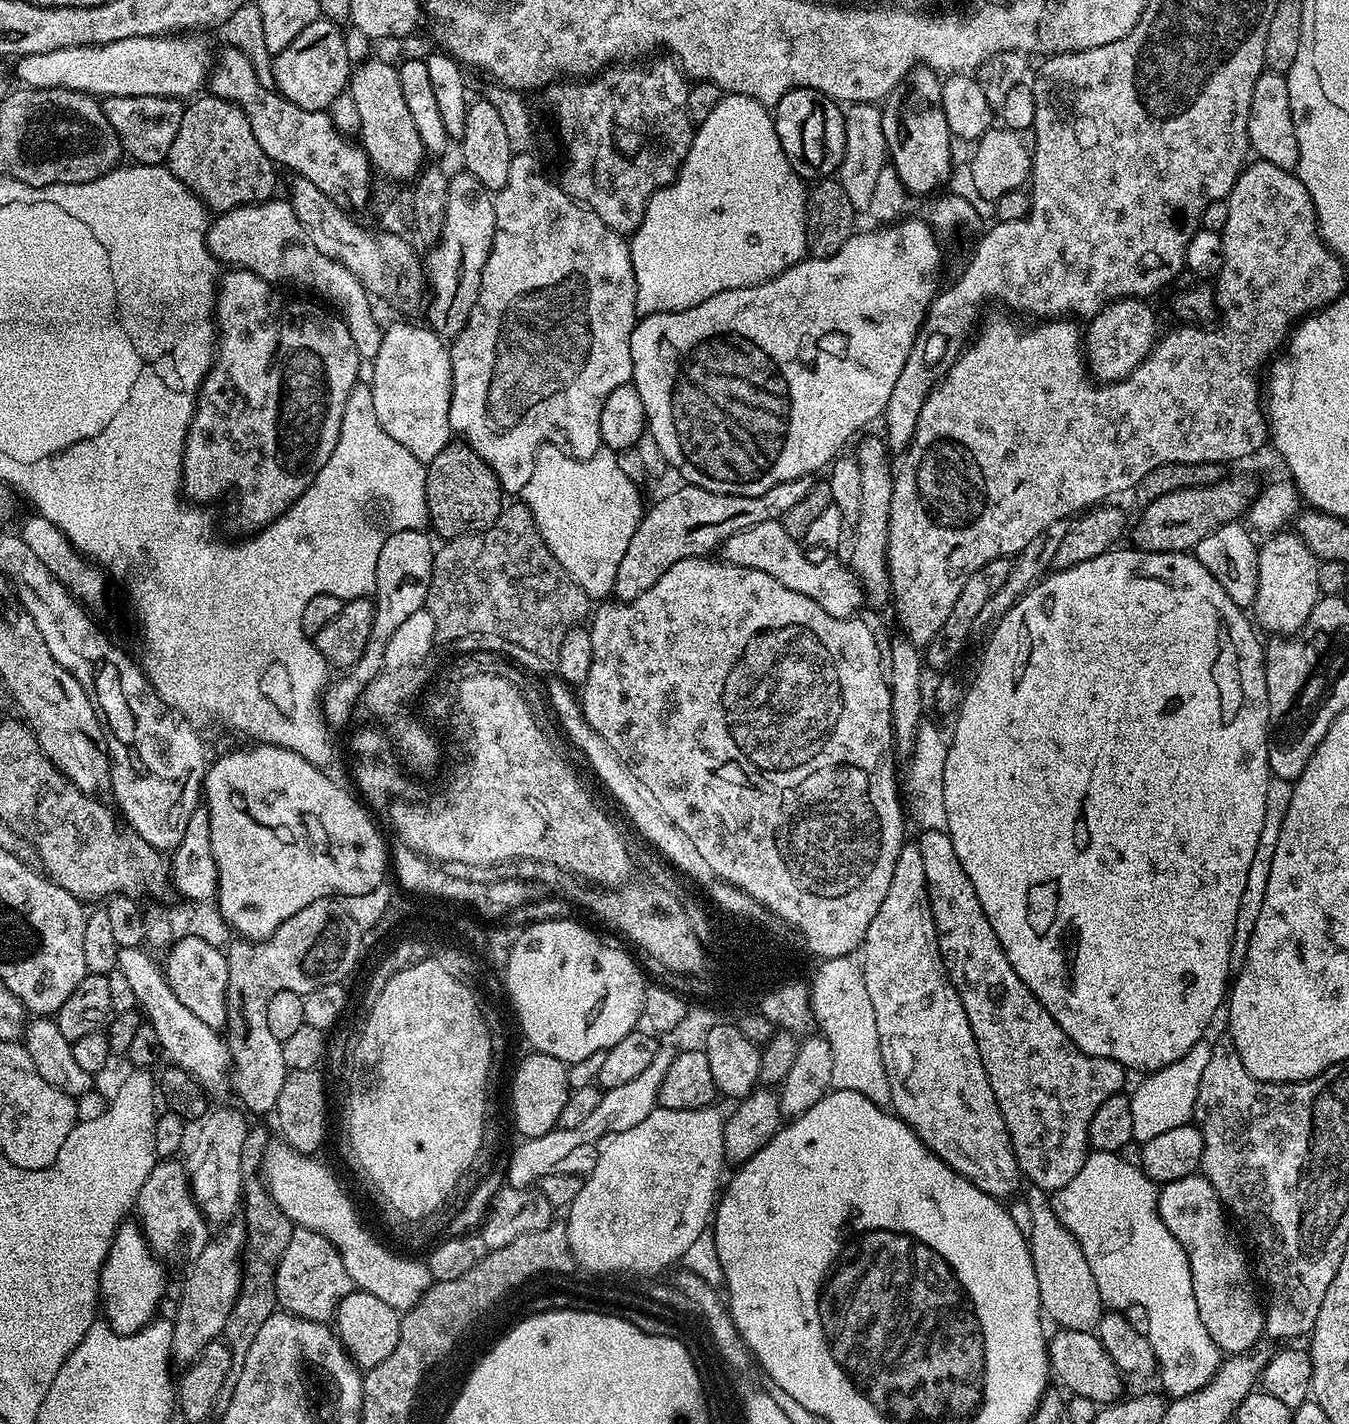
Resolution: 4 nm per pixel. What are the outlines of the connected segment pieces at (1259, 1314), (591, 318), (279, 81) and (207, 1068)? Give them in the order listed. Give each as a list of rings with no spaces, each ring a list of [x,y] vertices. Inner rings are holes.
[[[1193,1174],[1165,1183],[1159,1189],[1156,1205],[1166,1230],[1186,1250],[1194,1302],[1198,1302],[1198,1314],[1212,1341],[1224,1354],[1256,1348],[1265,1330],[1264,1308],[1261,1301],[1260,1304],[1256,1301],[1256,1288],[1252,1285],[1254,1272],[1245,1249],[1232,1241],[1226,1209],[1208,1179],[1203,1174]]]
[[[532,152],[513,155],[510,162],[510,175],[506,178],[506,186],[495,193],[496,229],[490,254],[486,258],[486,266],[482,270],[482,286],[478,290],[478,298],[466,326],[451,341],[452,358],[452,397],[448,411],[448,425],[463,443],[472,447],[477,454],[494,470],[501,488],[505,493],[523,493],[526,482],[530,482],[530,474],[534,474],[536,452],[543,444],[553,444],[563,452],[569,452],[576,460],[590,458],[601,448],[600,423],[602,422],[602,406],[608,395],[618,386],[629,383],[632,378],[632,359],[630,358],[630,338],[636,328],[638,313],[636,310],[636,279],[632,265],[632,250],[629,241],[621,233],[610,230],[598,214],[589,208],[577,204],[564,193],[559,183],[548,184],[548,176],[540,165],[540,160]]]
[[[319,18],[306,26],[286,50],[275,53],[272,58],[275,91],[285,96],[302,110],[327,111],[338,96],[349,87],[352,61],[346,40],[335,21]]]
[[[147,947],[122,948],[115,953],[115,967],[126,974],[130,987],[134,990],[134,998],[139,1011],[152,1024],[158,1034],[160,1051],[175,1067],[186,1070],[204,1087],[204,1091],[215,1094],[220,1087],[227,1085],[230,1080],[230,1057],[228,1045],[221,1033],[215,1028],[206,1026],[202,1018],[198,1018],[178,1002],[178,994],[170,990],[168,980],[164,977],[163,967],[152,961],[153,953]]]

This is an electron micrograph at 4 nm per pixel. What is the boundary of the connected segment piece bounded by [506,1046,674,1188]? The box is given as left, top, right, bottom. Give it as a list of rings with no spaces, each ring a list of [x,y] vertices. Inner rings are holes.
[[[660,1047],[658,1054],[654,1054],[654,1062],[650,1062],[650,1067],[643,1074],[638,1074],[634,1082],[626,1082],[626,1086],[614,1086],[604,1092],[602,1102],[598,1102],[594,1114],[590,1114],[590,1118],[586,1118],[582,1126],[557,1127],[541,1136],[521,1139],[521,1144],[514,1150],[512,1148],[507,1157],[507,1187],[532,1188],[544,1176],[583,1177],[589,1173],[595,1166],[597,1144],[603,1136],[637,1126],[638,1122],[642,1122],[658,1107],[662,1078],[666,1078],[666,1070],[670,1070],[673,1055],[671,1047]]]

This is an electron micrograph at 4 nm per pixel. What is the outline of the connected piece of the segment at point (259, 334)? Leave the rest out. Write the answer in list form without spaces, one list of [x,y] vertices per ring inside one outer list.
[[[233,267],[225,276],[223,273],[219,277],[214,303],[218,339],[214,349],[212,369],[205,374],[204,380],[200,384],[200,392],[196,395],[196,410],[192,414],[192,421],[184,439],[183,495],[197,505],[208,506],[211,505],[211,500],[220,500],[228,491],[232,491],[236,495],[236,504],[240,507],[236,516],[240,519],[242,527],[252,528],[248,530],[265,528],[270,521],[277,520],[310,487],[318,470],[322,466],[326,466],[326,458],[330,458],[330,454],[334,454],[334,446],[338,442],[338,434],[342,426],[342,414],[346,410],[346,402],[350,398],[352,387],[358,383],[359,376],[356,375],[359,374],[360,367],[362,367],[360,355],[354,346],[354,338],[339,315],[333,314],[327,307],[321,306],[319,303],[316,303],[317,305],[303,304],[300,300],[287,300],[280,292],[283,291],[277,290],[267,280],[246,268]]]

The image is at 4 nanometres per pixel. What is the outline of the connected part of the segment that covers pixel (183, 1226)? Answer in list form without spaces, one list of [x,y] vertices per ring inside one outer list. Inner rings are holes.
[[[157,1159],[154,1170],[150,1170],[146,1182],[142,1182],[142,1190],[138,1190],[134,1216],[144,1233],[144,1241],[160,1258],[174,1255],[179,1250],[180,1243],[187,1238],[188,1232],[205,1226],[205,1216],[191,1194],[187,1171],[179,1159]]]

